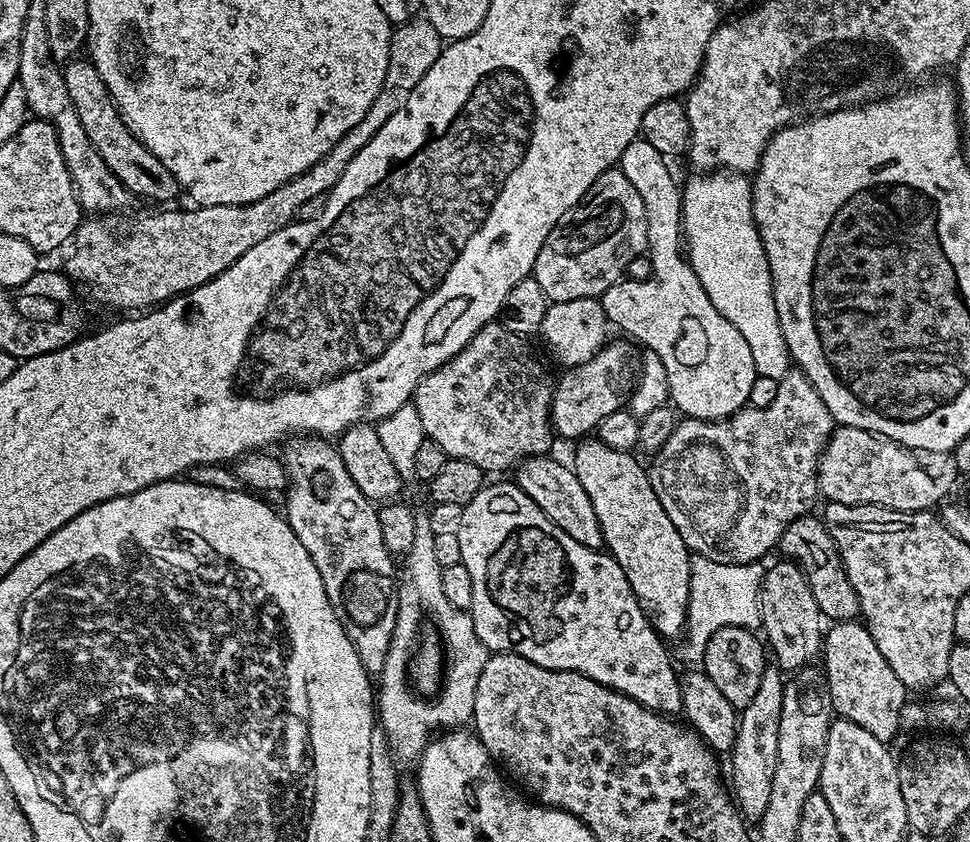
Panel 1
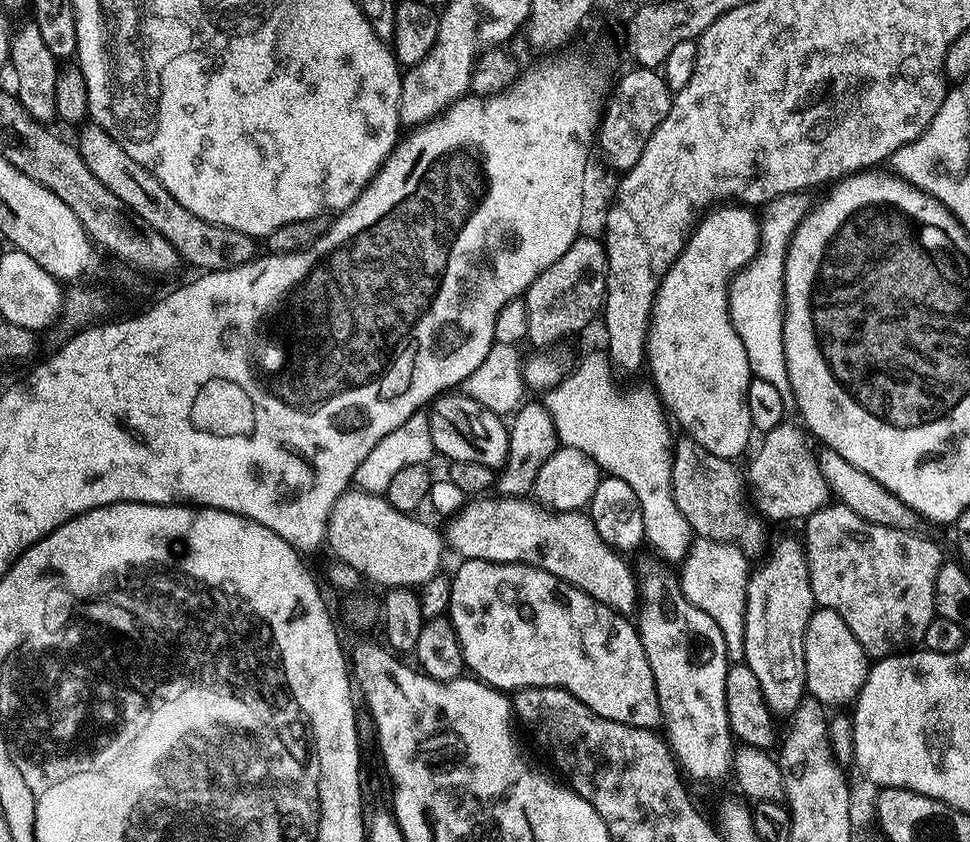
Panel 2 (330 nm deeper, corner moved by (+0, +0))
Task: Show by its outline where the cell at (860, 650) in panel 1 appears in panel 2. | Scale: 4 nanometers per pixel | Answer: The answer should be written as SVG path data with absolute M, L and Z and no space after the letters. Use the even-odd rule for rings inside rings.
M817 607L813 611L804 635L804 661L806 662L806 688L810 696L824 706L855 701L868 677L870 657L850 626L842 622L842 614L829 608Z

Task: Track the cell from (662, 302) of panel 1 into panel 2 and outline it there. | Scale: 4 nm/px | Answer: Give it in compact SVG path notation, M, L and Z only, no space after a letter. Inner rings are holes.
M738 207L705 211L691 229L683 252L676 257L656 292L652 323L648 326L646 353L647 371L652 371L655 391L667 411L676 415L677 422L684 427L683 431L703 448L730 461L735 461L736 456L743 454L748 439L754 436L754 429L746 402L750 373L742 339L731 322L729 285L733 277L756 256L760 248L761 228L761 221L757 213L756 216L752 213L755 211L751 207Z

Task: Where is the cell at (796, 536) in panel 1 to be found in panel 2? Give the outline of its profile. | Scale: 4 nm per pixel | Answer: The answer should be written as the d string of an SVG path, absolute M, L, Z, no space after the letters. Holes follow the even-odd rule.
M684 434L672 448L672 484L674 502L678 504L693 533L706 540L744 542L752 536L752 516L740 502L740 490L746 486L745 477L733 461L706 450Z

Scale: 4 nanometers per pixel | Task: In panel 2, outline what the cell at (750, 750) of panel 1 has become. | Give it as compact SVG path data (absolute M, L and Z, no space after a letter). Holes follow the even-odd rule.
M799 535L784 536L748 578L743 663L754 670L769 705L795 713L806 696L804 635L814 611L808 553Z

